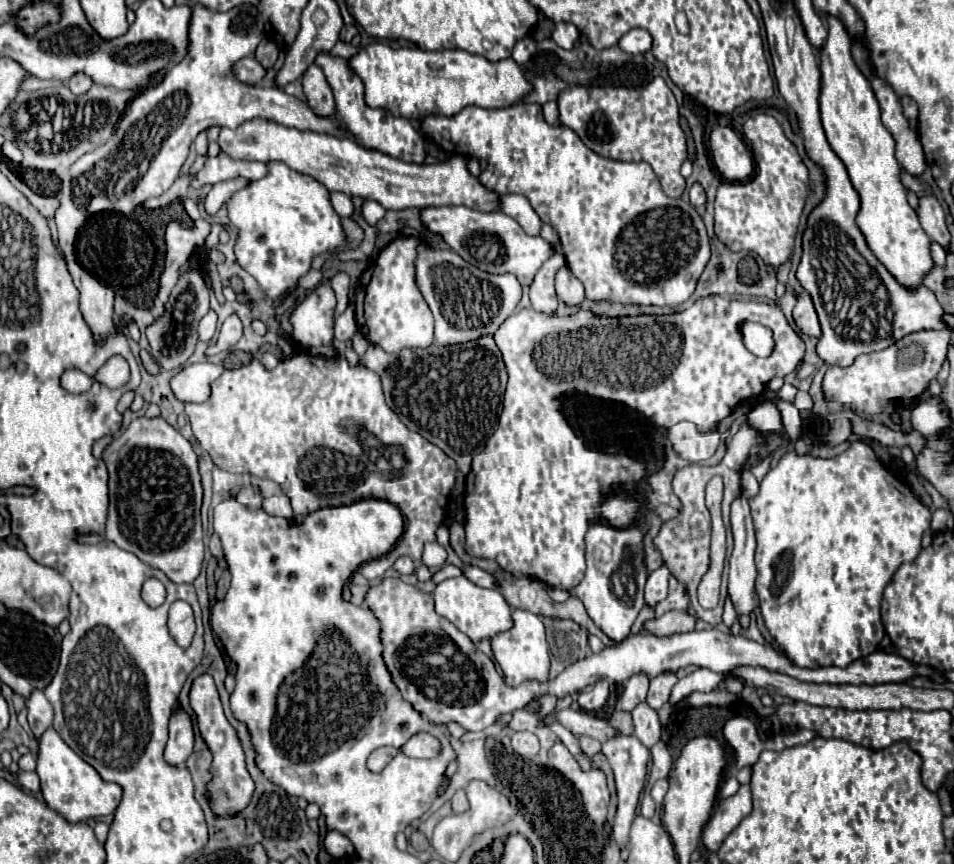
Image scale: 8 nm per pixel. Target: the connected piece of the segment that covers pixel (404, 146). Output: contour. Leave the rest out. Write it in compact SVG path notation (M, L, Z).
M325 52L325 54L319 54L315 62L323 68L327 80L329 80L329 86L335 96L339 118L343 120L345 128L353 134L353 140L359 146L383 152L383 154L399 158L403 162L415 162L415 164L425 162L425 140L421 138L421 134L413 128L413 124L407 118L393 116L389 110L383 110L383 108L369 108L367 106L363 100L363 84L359 80L359 76L349 68L347 60L333 58Z

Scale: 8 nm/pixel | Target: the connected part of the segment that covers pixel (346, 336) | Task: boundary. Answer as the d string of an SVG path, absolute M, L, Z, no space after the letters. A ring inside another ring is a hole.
M349 306L335 320L335 340L349 342L355 334L357 334L357 322L355 322L355 314L353 314L353 306Z

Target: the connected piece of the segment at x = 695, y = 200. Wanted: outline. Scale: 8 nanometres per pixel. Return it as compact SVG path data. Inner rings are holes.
M695 182L695 184L691 186L689 196L691 196L691 204L693 204L693 206L701 206L701 204L705 204L705 200L707 200L705 190L703 190L703 186L701 186L699 182Z

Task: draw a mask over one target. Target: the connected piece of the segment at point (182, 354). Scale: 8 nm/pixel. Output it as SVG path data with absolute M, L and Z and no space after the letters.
M187 270L179 276L177 286L171 292L169 302L165 304L165 316L155 320L147 328L147 338L151 344L151 354L157 364L165 370L183 366L183 362L193 354L197 344L197 324L209 312L209 290L205 278L199 270Z

